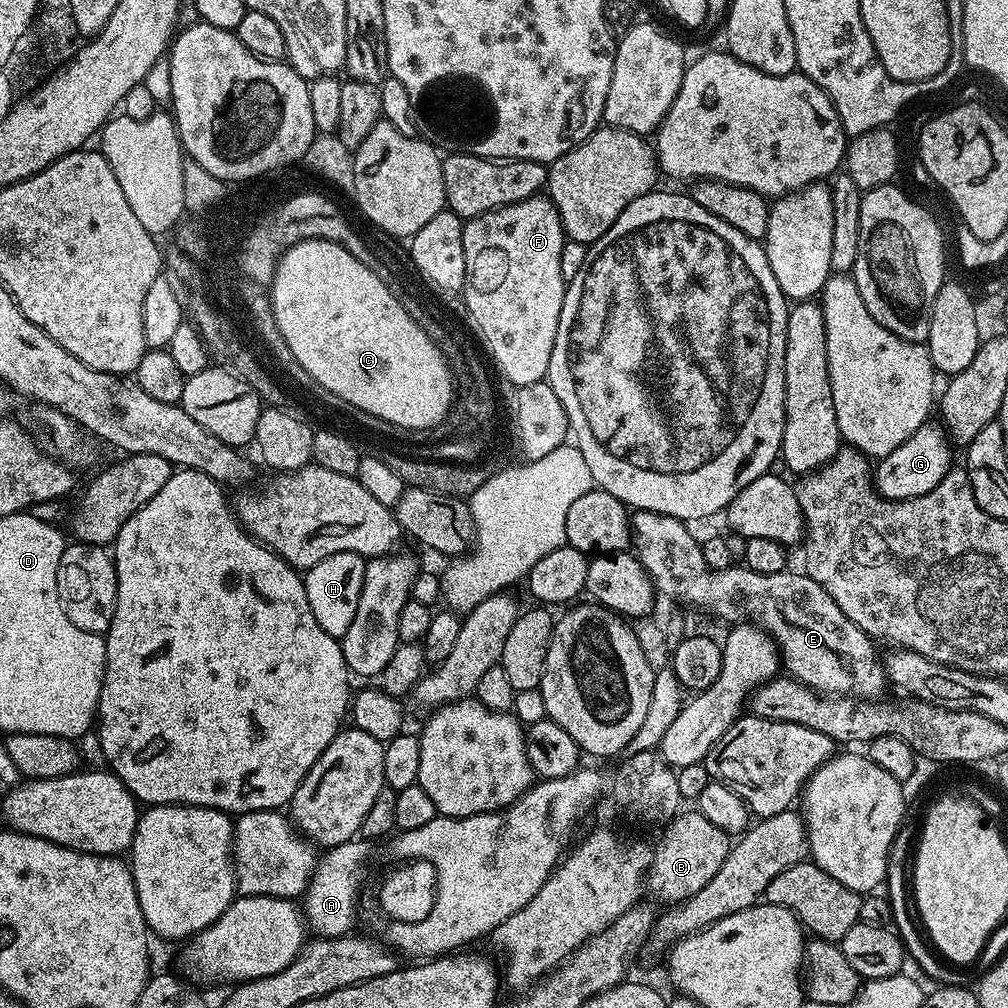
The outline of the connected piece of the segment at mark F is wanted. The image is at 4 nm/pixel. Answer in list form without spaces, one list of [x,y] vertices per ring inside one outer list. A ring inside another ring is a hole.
[[[544,194],[464,220],[464,304],[497,370],[517,388],[548,375],[566,287],[562,278],[565,239],[558,210]]]

